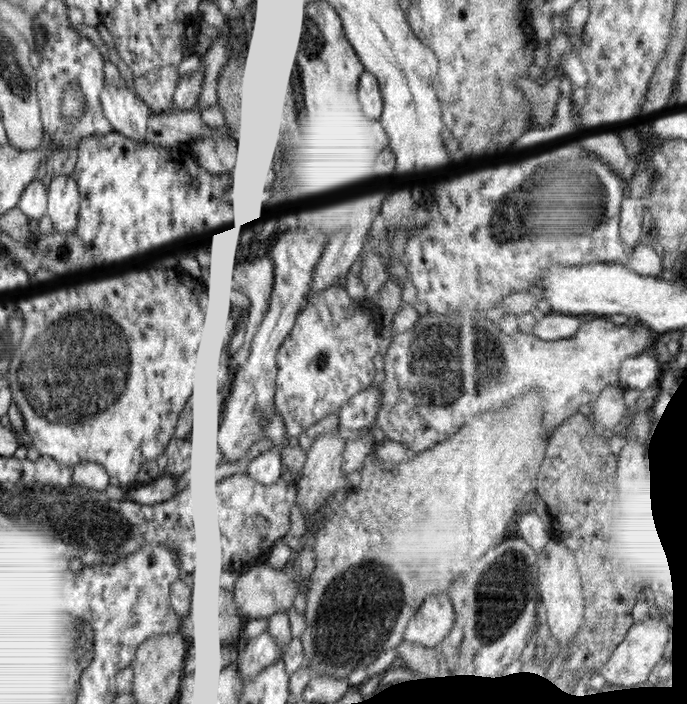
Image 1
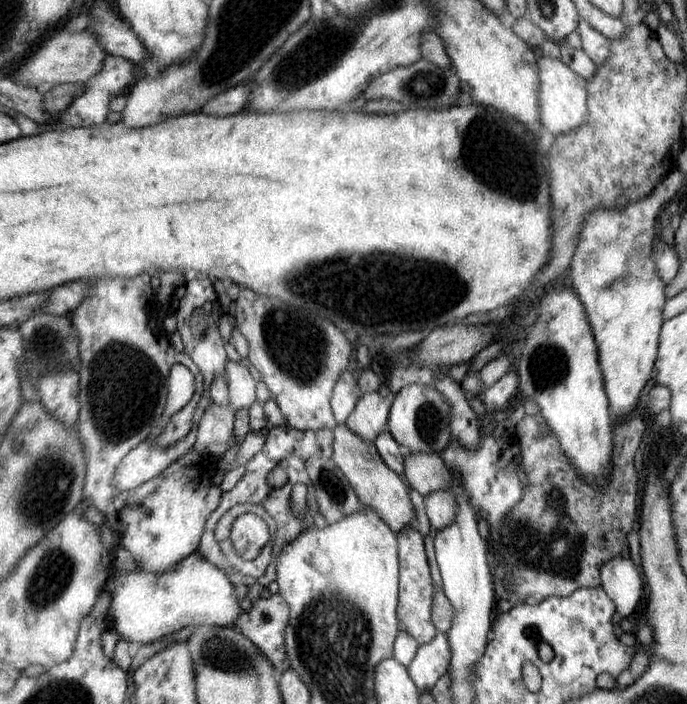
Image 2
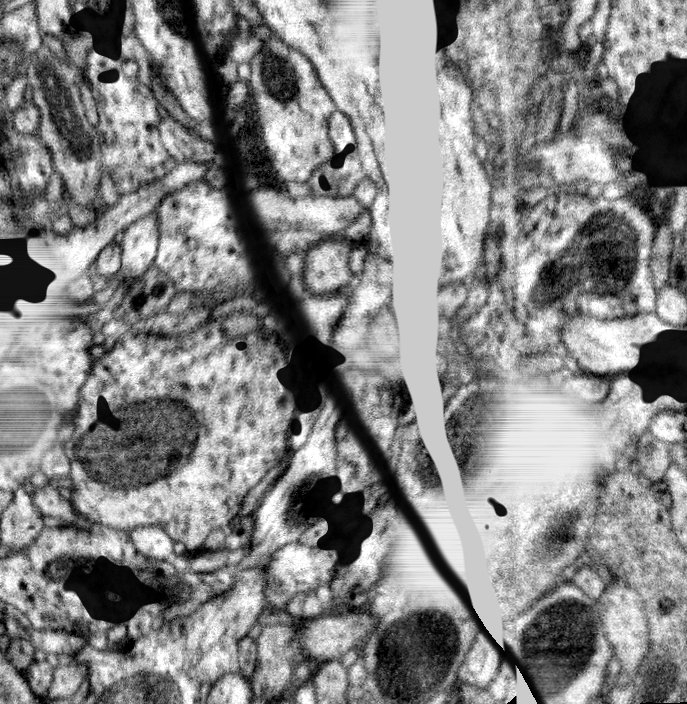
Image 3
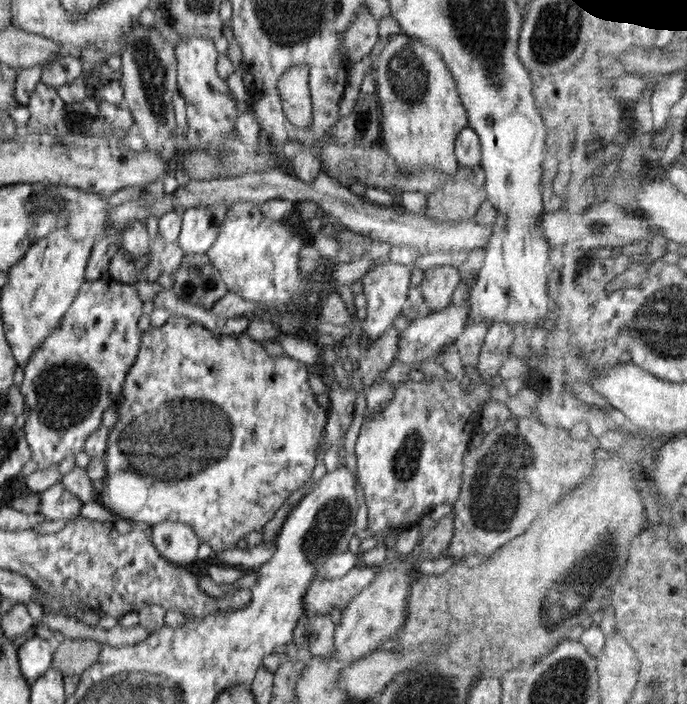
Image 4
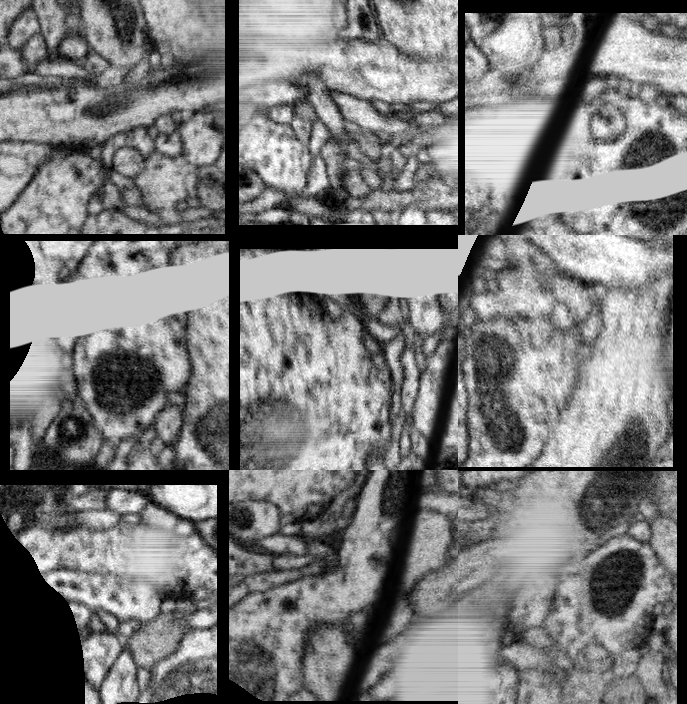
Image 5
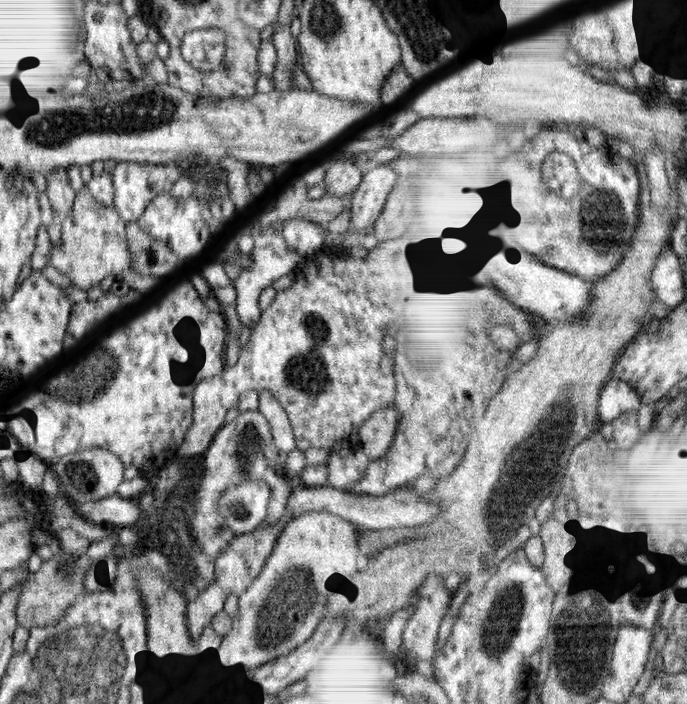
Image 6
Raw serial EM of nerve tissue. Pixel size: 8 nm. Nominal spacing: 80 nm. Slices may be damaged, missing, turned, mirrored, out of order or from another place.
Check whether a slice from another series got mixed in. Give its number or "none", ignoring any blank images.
2

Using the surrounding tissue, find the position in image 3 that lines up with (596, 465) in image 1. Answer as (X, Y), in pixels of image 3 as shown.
(648, 520)

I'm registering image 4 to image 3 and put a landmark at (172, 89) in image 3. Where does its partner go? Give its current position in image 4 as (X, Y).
(260, 96)

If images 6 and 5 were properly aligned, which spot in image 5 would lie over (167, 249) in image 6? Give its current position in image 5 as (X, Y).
(266, 172)

